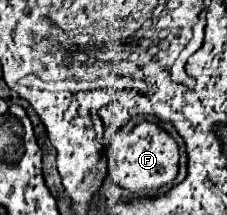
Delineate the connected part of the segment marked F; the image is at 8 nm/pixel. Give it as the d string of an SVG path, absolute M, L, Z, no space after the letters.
M140 122L122 138L122 148L110 158L108 174L116 178L122 188L134 194L158 190L164 184L172 182L178 174L178 144L158 124Z

